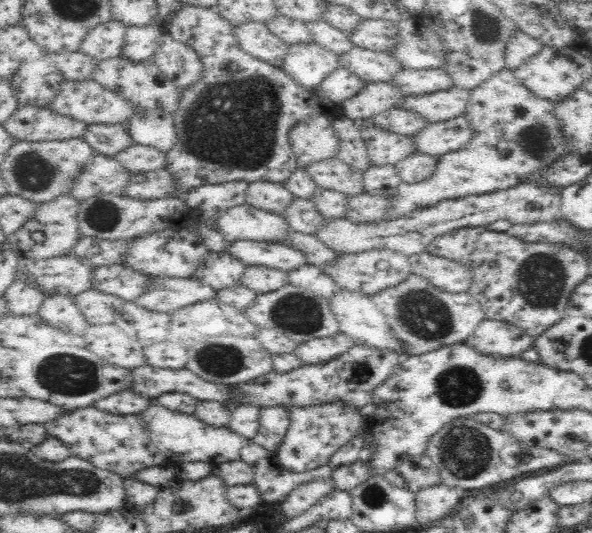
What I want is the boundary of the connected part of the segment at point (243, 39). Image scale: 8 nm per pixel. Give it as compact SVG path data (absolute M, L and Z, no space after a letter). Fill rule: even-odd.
M252 20L234 26L234 34L240 47L248 55L273 65L280 65L290 45L272 33L265 23Z

